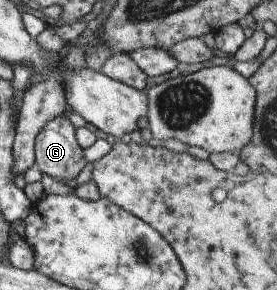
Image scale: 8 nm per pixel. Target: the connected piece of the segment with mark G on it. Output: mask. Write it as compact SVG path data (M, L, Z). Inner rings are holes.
M62 115L40 129L33 147L33 167L60 182L72 181L86 165L76 143L75 129Z

